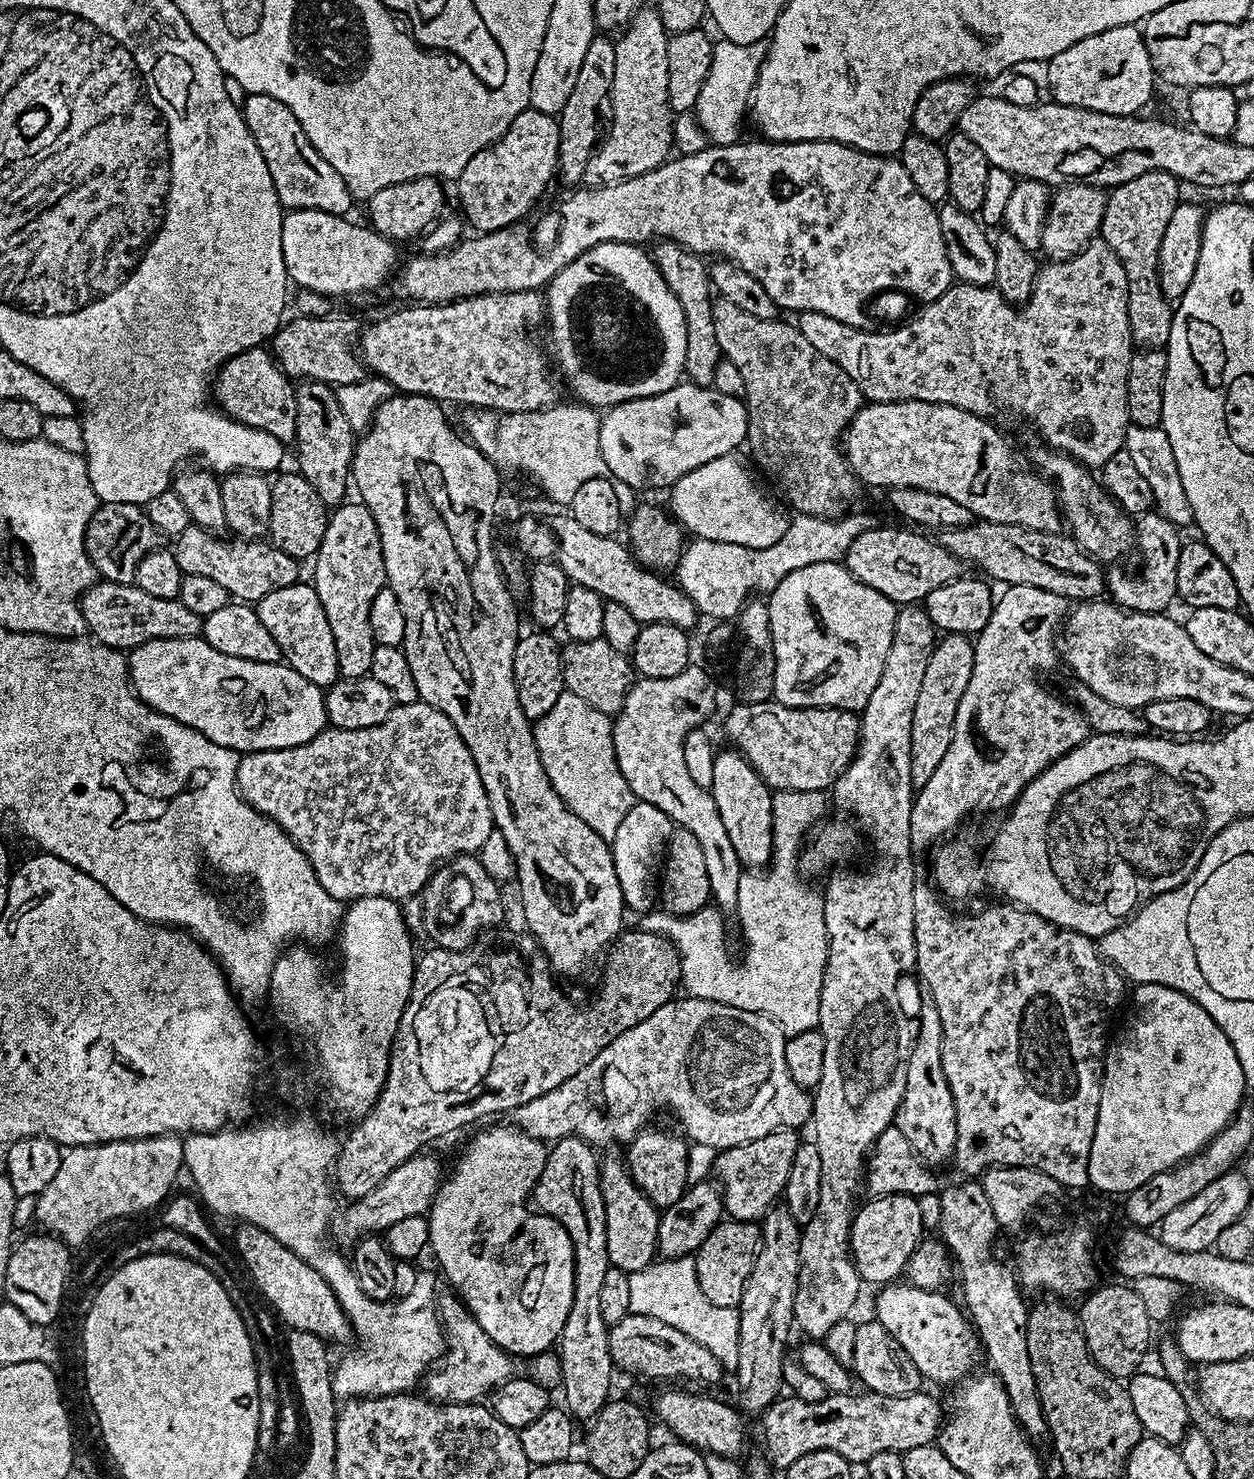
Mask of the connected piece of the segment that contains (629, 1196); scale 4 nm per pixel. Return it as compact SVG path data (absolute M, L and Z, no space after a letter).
M604 1160L600 1166L600 1189L606 1210L606 1250L611 1267L620 1268L624 1272L637 1272L640 1268L653 1263L657 1255L656 1235L660 1212L636 1188L630 1178L627 1167L616 1160Z

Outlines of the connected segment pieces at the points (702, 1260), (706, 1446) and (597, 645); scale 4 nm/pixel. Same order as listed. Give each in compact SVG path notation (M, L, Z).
M721 1219L714 1230L702 1242L696 1253L696 1273L698 1286L702 1286L702 1294L714 1302L714 1306L726 1306L739 1309L742 1294L746 1290L746 1282L750 1278L750 1270L754 1266L756 1250L760 1247L759 1223L747 1220Z
M664 1392L656 1400L657 1418L676 1435L673 1437L677 1441L690 1444L704 1454L729 1458L739 1457L744 1444L745 1417L733 1408L712 1396L695 1396L692 1392Z
M601 638L590 642L578 640L565 643L562 648L562 659L564 687L570 694L578 694L582 702L594 706L594 710L602 710L602 714L609 718L625 711L629 703L628 691L632 688L632 676L634 677L634 669L628 656L618 654L618 650L610 646L610 642Z

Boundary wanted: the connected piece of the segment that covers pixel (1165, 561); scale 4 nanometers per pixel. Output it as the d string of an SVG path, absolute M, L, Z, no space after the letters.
M1153 510L1144 513L1134 524L1134 548L1140 551L1140 560L1144 565L1140 568L1140 581L1137 584L1111 585L1110 592L1115 603L1129 612L1158 612L1161 614L1169 611L1172 600L1177 599L1176 579L1178 578L1178 554L1182 537L1181 529L1171 524L1165 516Z

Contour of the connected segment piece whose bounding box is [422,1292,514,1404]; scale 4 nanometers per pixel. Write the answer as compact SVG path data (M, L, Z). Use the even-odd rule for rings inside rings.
M441 1293L437 1297L437 1313L444 1329L446 1347L443 1356L429 1367L422 1380L423 1391L431 1399L450 1404L471 1404L487 1397L497 1386L512 1379L513 1357L486 1335L455 1293Z

